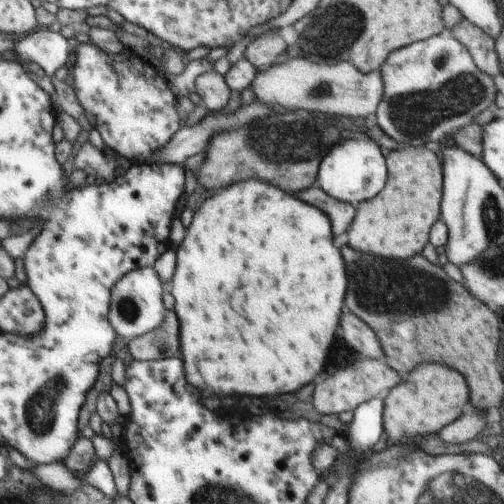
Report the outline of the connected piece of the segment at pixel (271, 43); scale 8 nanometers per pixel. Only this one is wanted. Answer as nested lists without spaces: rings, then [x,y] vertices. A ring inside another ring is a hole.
[[[277,28],[272,33],[265,32],[262,38],[251,41],[244,50],[245,60],[254,64],[258,70],[273,65],[276,56],[286,50],[286,42],[281,38],[280,30]]]

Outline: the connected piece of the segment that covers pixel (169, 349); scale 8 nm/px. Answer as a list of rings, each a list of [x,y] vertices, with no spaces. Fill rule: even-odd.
[[[168,312],[162,325],[131,338],[127,347],[136,361],[155,361],[156,359],[169,359],[180,356],[180,324],[174,312]]]

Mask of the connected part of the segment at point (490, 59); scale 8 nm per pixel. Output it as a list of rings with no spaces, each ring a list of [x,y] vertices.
[[[464,18],[451,28],[451,34],[468,49],[474,64],[483,73],[492,78],[501,73],[499,58],[495,51],[495,40],[479,26]]]

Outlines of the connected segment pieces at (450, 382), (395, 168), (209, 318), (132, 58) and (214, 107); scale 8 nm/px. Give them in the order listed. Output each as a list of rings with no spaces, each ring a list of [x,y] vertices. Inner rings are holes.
[[[424,363],[408,372],[404,382],[400,381],[390,392],[383,395],[384,410],[382,425],[390,440],[404,444],[410,440],[434,436],[447,424],[454,422],[470,405],[470,389],[466,379],[456,370],[442,363]]]
[[[425,146],[399,147],[386,154],[385,161],[388,166],[388,182],[384,190],[376,194],[376,198],[368,202],[361,202],[356,206],[353,223],[347,231],[348,244],[360,252],[372,252],[376,256],[403,261],[422,252],[422,248],[429,241],[428,232],[432,224],[440,218],[440,200],[443,195],[442,168],[440,168],[440,160],[436,154]]]
[[[260,180],[238,181],[230,188],[220,190],[208,198],[198,212],[193,215],[192,226],[186,229],[183,239],[175,252],[175,271],[172,279],[172,296],[176,300],[176,314],[184,318],[184,362],[188,362],[187,381],[192,382],[200,392],[214,394],[218,398],[226,396],[282,396],[296,392],[300,386],[310,384],[326,368],[326,352],[334,340],[334,332],[340,320],[340,308],[346,298],[346,272],[340,250],[332,242],[331,222],[327,214],[308,203],[296,200],[294,196],[284,194],[280,188],[264,184]]]
[[[78,43],[74,48],[72,74],[73,89],[82,108],[96,118],[96,128],[102,134],[106,146],[124,156],[126,160],[145,162],[159,148],[162,148],[178,132],[180,116],[176,110],[176,96],[170,92],[164,78],[158,76],[158,70],[144,64],[135,52],[123,50],[119,54],[109,54],[94,43]]]
[[[208,71],[195,78],[195,92],[209,111],[219,111],[228,104],[232,91],[225,78],[216,71]]]

